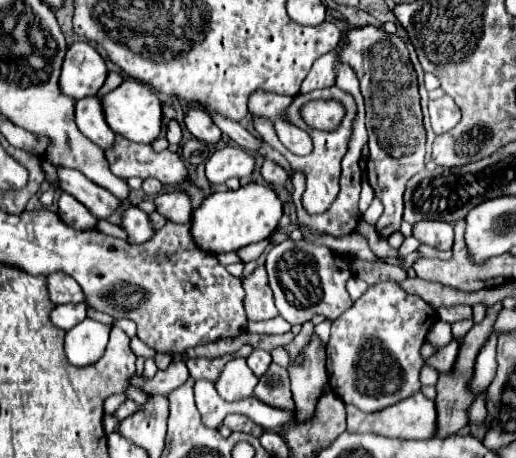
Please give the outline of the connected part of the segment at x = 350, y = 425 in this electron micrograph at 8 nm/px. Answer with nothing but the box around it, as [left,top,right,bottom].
[346,392,436,440]

